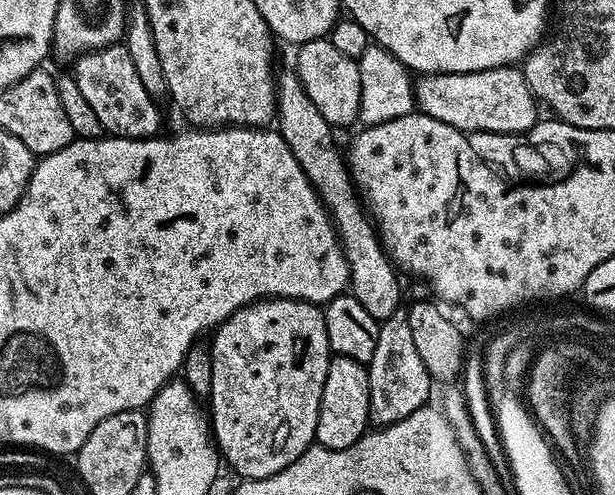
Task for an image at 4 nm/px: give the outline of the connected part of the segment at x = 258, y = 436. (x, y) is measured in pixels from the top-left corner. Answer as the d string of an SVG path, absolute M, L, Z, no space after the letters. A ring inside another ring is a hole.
M272 297L249 303L240 311L234 311L226 321L214 328L214 335L215 340L209 343L211 360L213 361L213 381L211 382L211 394L209 396L209 402L211 402L209 423L213 428L214 442L225 460L226 466L228 463L239 474L239 477L243 479L264 479L281 469L285 469L293 461L297 461L297 457L301 457L301 453L305 453L307 448L315 443L315 430L319 424L319 410L321 409L321 393L333 358L329 337L327 336L326 314L316 304L305 303L302 299Z

